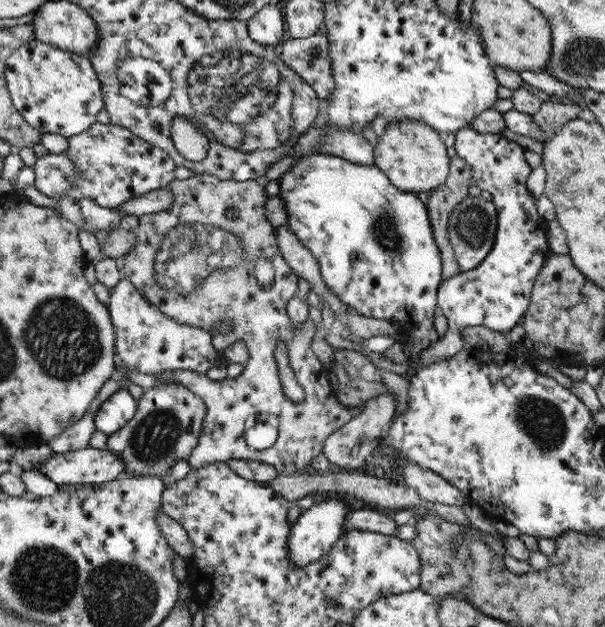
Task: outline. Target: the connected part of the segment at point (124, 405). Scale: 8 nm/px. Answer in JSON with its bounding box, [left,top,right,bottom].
[95,389,136,435]

